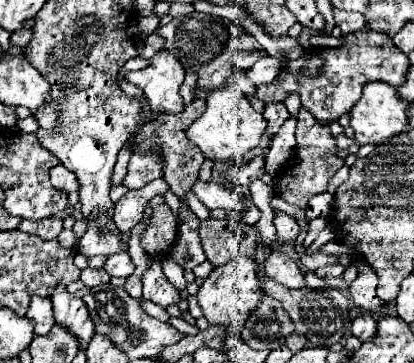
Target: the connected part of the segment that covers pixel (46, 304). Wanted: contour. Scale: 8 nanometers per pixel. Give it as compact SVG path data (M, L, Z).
M34 296L30 302L30 308L26 312L26 318L34 322L34 334L44 336L50 332L50 328L56 324L52 314L52 302L50 298L38 298Z

